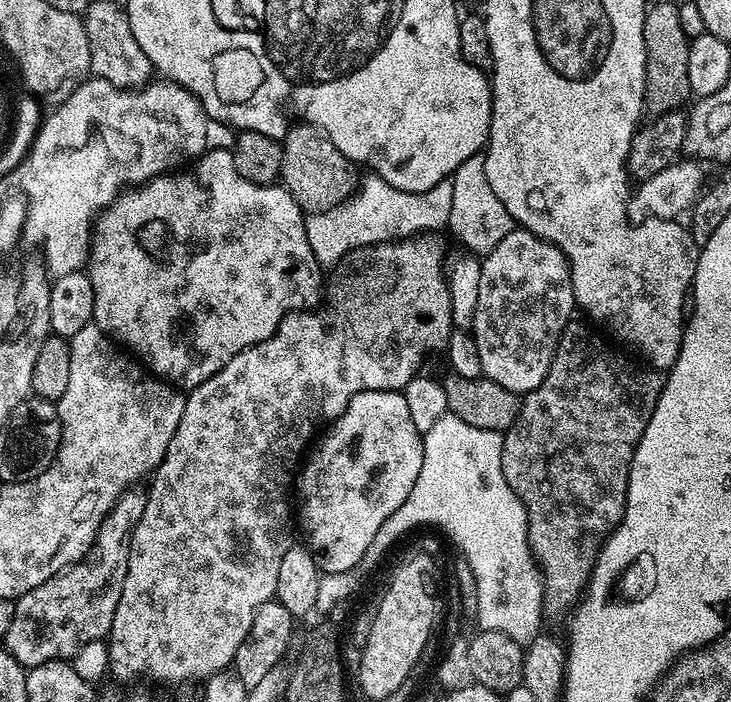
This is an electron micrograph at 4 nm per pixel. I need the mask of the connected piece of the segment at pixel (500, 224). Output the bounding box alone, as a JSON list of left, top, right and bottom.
[449,153,514,256]

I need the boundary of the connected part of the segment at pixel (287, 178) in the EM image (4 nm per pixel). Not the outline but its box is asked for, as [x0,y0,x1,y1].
[280,122,354,213]

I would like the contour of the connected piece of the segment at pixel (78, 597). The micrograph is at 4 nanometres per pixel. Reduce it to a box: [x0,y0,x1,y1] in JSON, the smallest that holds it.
[2,487,147,669]

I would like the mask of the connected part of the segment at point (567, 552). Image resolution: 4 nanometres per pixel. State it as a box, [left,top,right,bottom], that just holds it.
[502,322,665,617]

